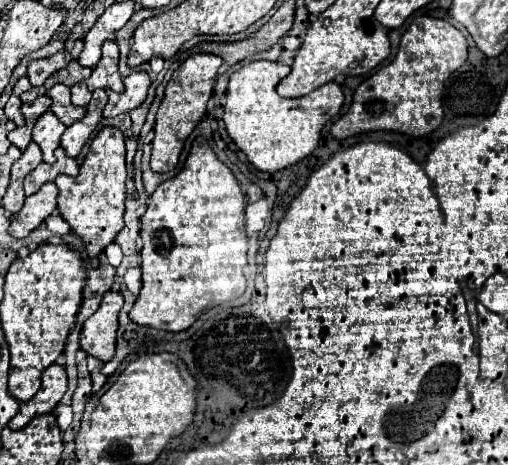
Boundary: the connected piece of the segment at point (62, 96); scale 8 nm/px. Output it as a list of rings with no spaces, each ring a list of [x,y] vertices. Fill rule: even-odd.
[[[57,84],[53,86],[47,96],[51,98],[51,112],[65,124],[65,126],[71,126],[73,122],[81,120],[85,116],[85,108],[83,106],[73,106],[71,104],[71,92],[67,86],[63,84]]]

